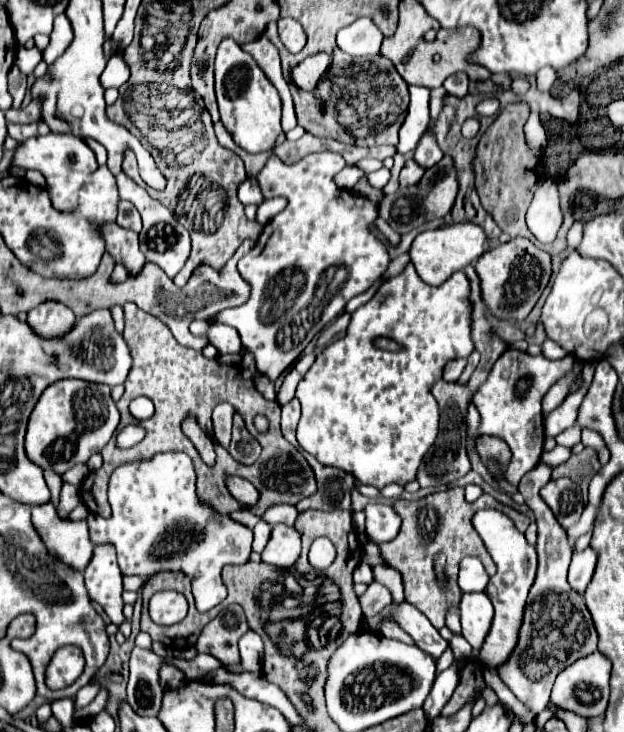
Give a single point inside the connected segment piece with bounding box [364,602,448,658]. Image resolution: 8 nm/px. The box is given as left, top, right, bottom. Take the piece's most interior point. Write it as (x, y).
(426, 637)

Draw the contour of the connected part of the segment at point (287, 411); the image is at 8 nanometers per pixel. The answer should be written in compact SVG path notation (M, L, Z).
M292 398L288 404L281 407L281 431L284 438L288 442L292 442L294 446L298 446L298 442L296 442L298 420L300 420L300 402L296 398Z

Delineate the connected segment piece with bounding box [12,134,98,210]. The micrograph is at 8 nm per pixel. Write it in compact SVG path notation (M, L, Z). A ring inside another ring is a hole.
M46 134L28 138L24 144L18 146L14 156L14 166L22 166L26 170L38 170L46 178L46 188L50 192L52 204L56 210L74 210L78 200L78 190L82 188L84 180L98 168L94 152L86 146L82 138L72 134Z

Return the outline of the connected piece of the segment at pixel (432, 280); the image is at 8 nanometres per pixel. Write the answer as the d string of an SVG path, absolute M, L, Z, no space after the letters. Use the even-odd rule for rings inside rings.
M454 222L448 226L442 226L436 230L426 230L426 232L418 234L410 248L410 258L412 258L412 264L416 266L418 276L426 284L440 286L454 272L458 272L464 266L478 260L482 256L482 252L486 250L486 244L488 244L488 236L482 226L478 226L474 222Z

